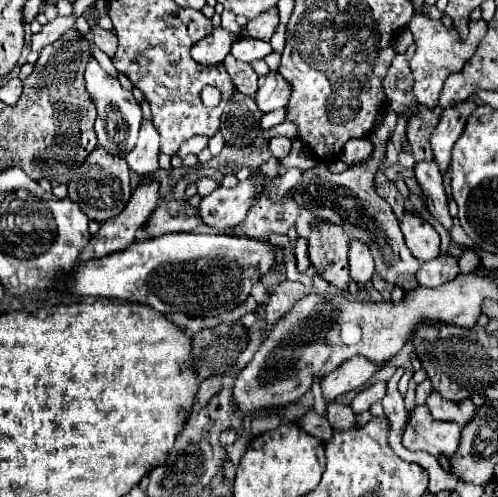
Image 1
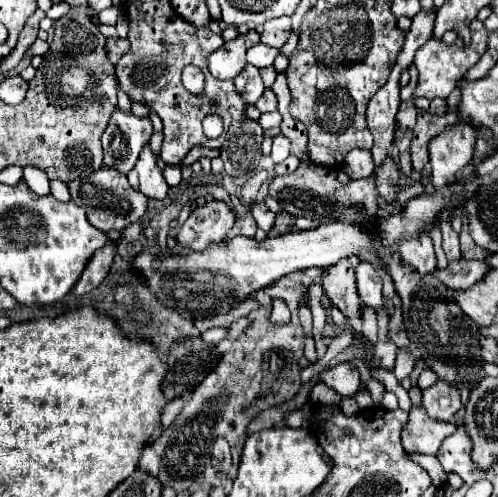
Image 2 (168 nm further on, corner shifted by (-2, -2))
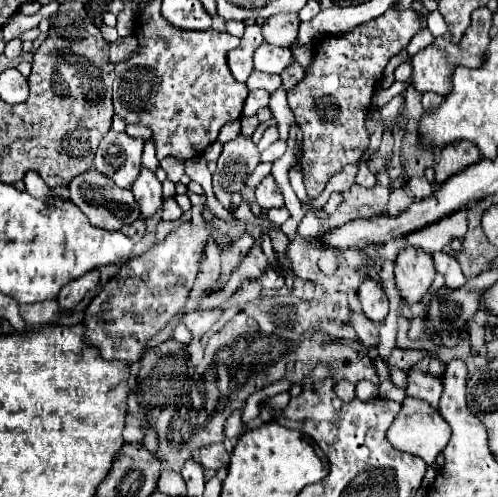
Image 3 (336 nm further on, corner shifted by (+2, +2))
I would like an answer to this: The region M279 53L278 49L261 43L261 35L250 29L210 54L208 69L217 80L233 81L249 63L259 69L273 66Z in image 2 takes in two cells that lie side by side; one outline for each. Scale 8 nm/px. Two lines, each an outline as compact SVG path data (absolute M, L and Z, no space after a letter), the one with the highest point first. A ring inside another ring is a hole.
M250 29L234 40L226 41L225 45L208 57L208 69L217 80L233 81L245 69L248 63L247 51L251 46L261 44L261 35Z
M261 43L251 46L247 51L247 61L250 65L259 69L266 69L269 66L273 66L275 58L279 55L278 49L266 46Z

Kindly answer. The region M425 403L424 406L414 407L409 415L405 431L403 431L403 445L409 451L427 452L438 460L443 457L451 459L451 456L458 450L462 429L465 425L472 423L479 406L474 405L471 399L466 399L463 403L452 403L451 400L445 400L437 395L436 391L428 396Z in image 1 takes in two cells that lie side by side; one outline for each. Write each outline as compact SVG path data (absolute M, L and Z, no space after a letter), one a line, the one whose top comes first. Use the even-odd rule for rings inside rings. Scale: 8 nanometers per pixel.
M433 391L428 396L425 403L434 419L445 422L456 422L463 429L465 425L472 423L479 407L474 405L471 399L466 399L463 403L452 403L451 400L445 400L442 396L437 395L436 391Z
M425 405L414 407L409 416L402 438L403 445L407 450L411 450L412 452L418 452L418 450L427 452L434 456L434 458L438 458L438 460L443 457L451 459L451 456L458 450L463 428L458 426L456 422L445 422L434 419L429 408Z

